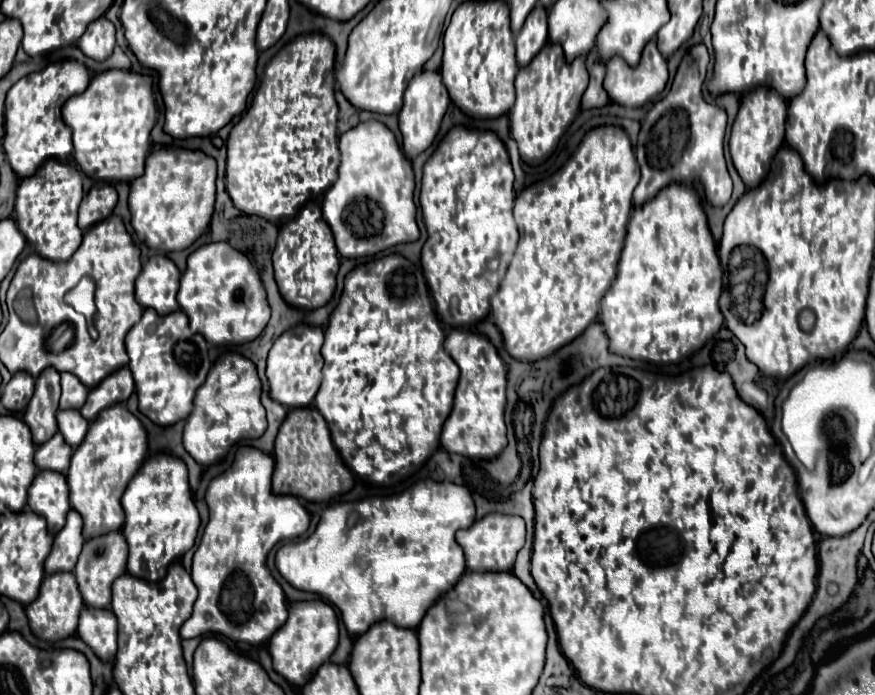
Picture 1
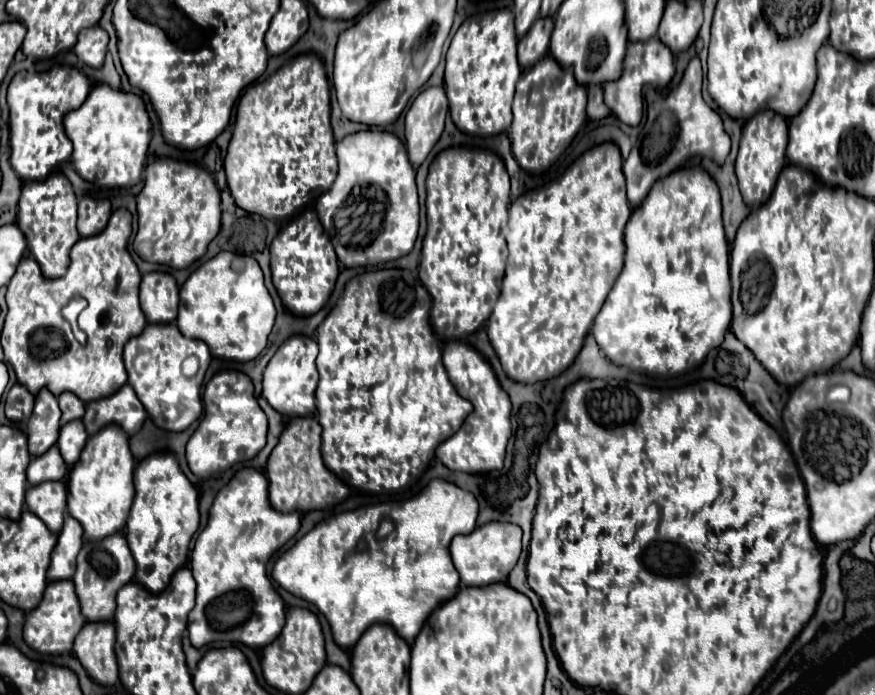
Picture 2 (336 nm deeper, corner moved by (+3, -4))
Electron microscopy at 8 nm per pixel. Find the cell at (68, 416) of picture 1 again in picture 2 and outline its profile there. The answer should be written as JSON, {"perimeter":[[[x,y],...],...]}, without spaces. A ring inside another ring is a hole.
{"perimeter":[[[70,421],[70,423],[62,425],[56,445],[68,465],[74,465],[78,461],[86,439],[88,439],[88,433],[86,433],[82,421]]]}

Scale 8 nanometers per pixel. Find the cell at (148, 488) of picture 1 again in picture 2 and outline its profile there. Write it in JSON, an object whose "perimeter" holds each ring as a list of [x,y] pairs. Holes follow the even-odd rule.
{"perimeter":[[[158,453],[142,459],[134,471],[134,503],[126,523],[126,541],[136,561],[134,579],[152,593],[166,589],[172,573],[188,559],[190,539],[198,531],[198,491],[180,471],[172,453]]]}

